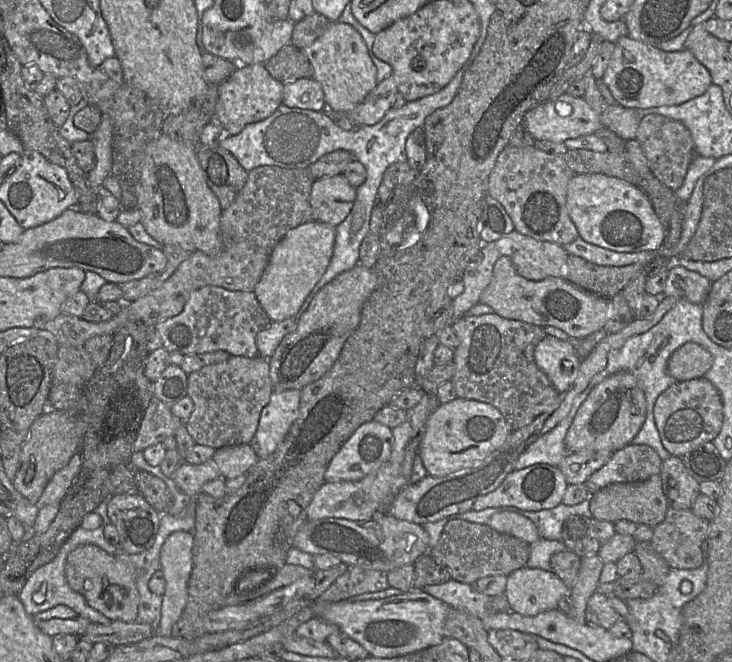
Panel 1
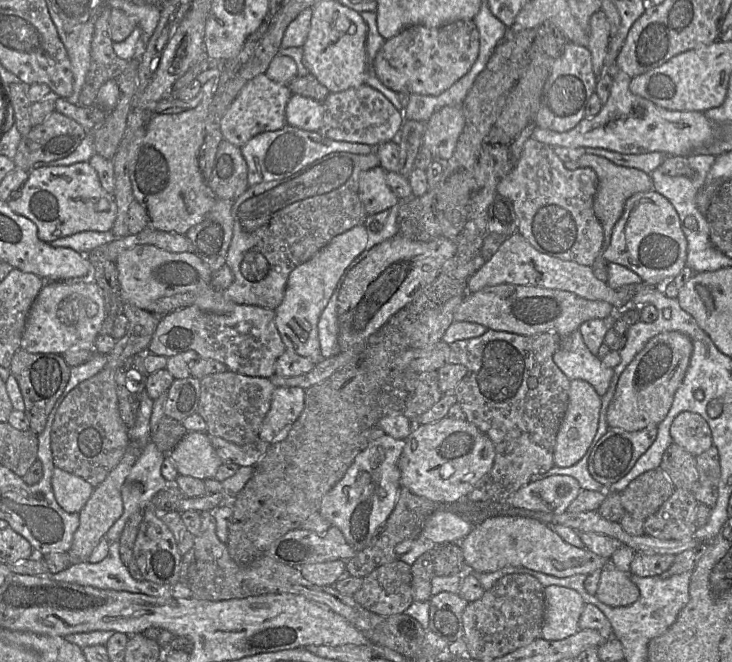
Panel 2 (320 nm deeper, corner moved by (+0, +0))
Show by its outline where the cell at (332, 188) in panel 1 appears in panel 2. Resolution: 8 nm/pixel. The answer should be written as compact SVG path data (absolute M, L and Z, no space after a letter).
M380 166L360 174L358 195L367 215L390 209L399 202L386 183L386 171Z

